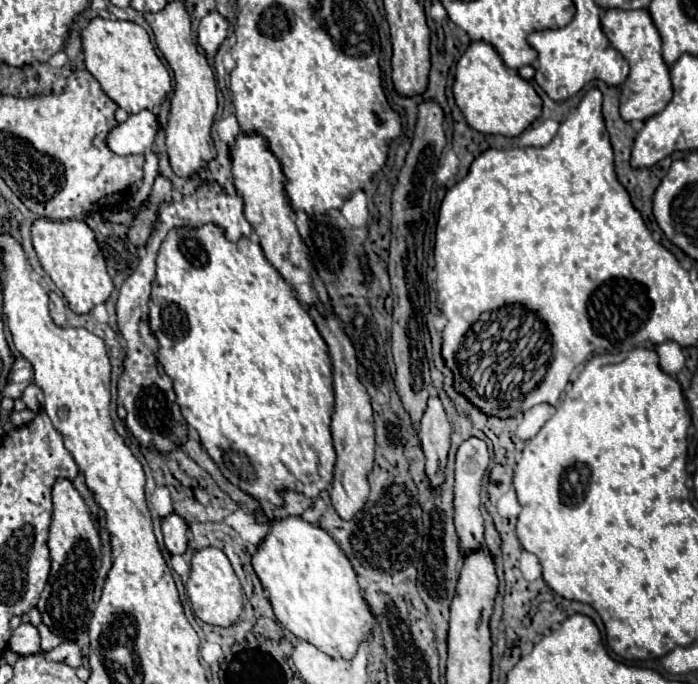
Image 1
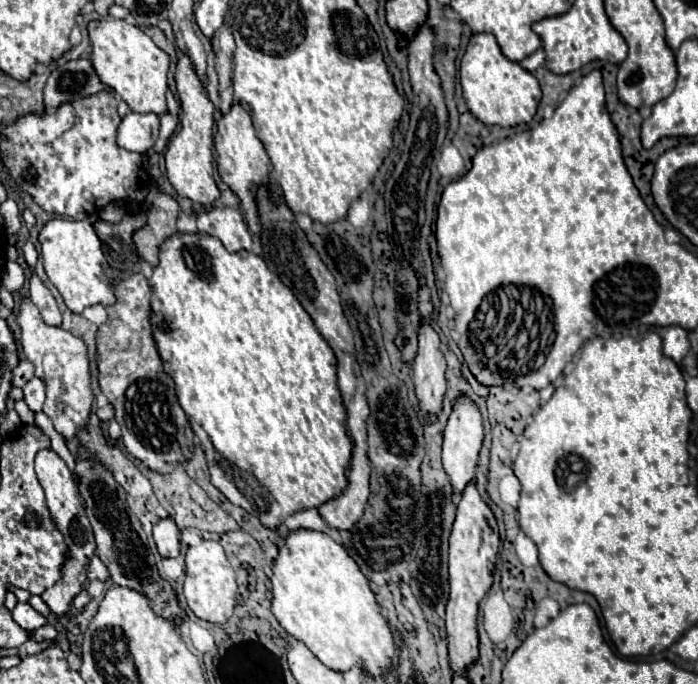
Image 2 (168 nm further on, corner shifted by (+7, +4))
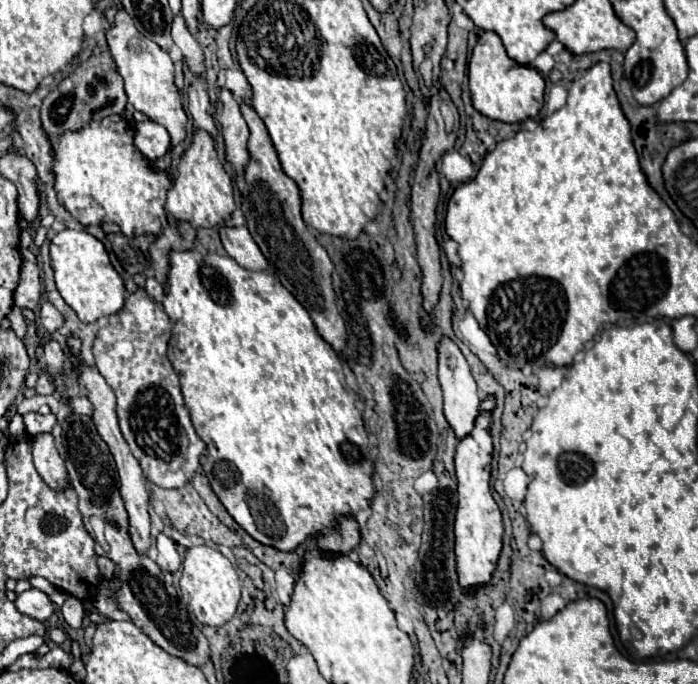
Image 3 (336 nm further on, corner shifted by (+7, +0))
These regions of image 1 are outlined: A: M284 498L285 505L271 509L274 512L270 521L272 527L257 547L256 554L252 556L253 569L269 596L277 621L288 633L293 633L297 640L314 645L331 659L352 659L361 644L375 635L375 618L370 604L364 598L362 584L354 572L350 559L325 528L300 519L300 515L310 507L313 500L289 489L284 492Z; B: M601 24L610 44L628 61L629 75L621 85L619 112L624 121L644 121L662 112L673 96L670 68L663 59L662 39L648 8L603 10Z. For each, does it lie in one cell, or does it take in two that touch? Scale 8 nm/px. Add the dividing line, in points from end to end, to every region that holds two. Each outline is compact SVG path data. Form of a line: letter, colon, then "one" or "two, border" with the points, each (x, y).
A: two, border (299, 516), (291, 515), (272, 519)
B: one

